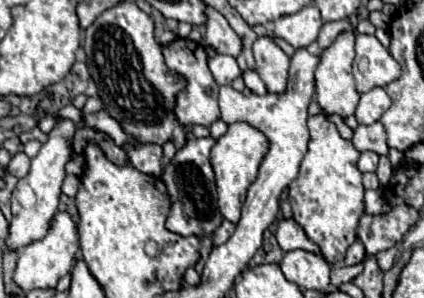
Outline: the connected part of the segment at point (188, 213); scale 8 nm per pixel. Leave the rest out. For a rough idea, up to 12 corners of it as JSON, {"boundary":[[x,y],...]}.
{"boundary":[[188,138],[162,180],[172,200],[166,228],[212,234],[214,138]]}

